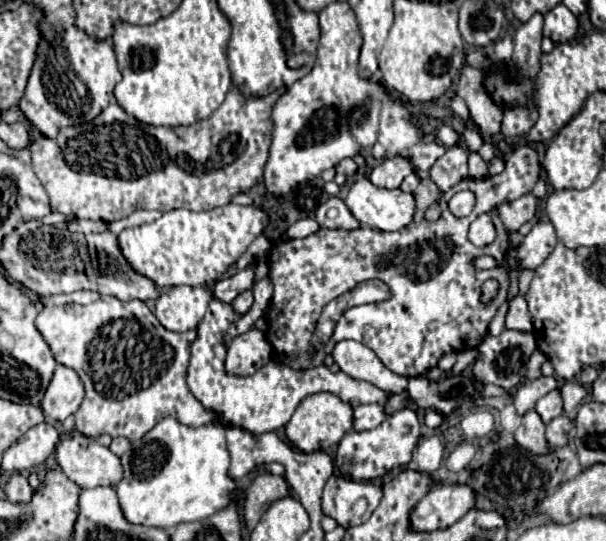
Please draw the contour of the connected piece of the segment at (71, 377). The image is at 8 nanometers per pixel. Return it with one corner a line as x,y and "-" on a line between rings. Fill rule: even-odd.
57,364
51,384
41,400
41,410
45,412
45,416
63,422
67,416
75,414
83,396
85,390
77,372
63,364

